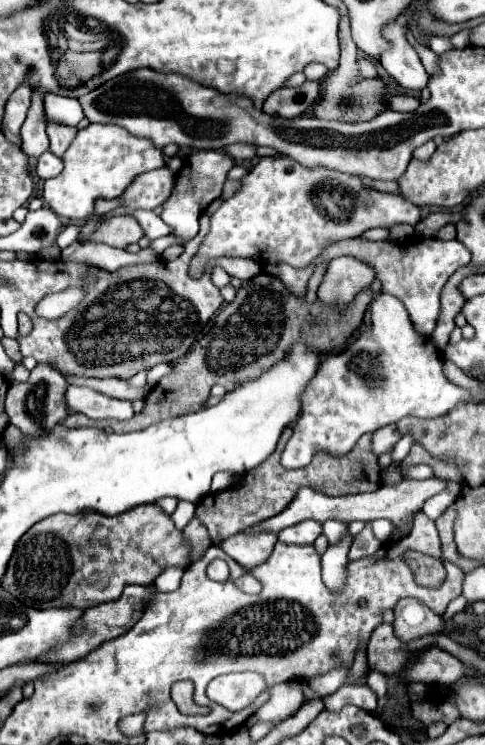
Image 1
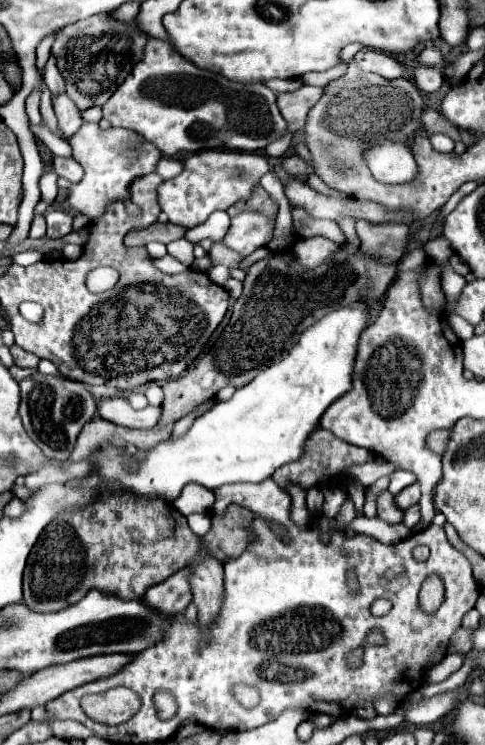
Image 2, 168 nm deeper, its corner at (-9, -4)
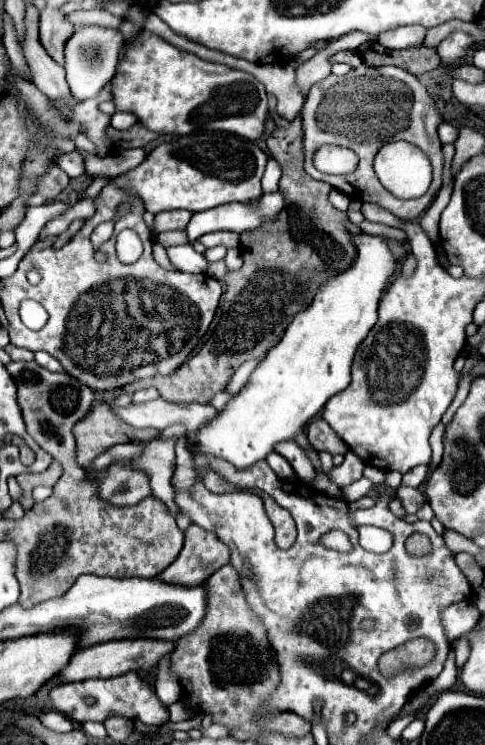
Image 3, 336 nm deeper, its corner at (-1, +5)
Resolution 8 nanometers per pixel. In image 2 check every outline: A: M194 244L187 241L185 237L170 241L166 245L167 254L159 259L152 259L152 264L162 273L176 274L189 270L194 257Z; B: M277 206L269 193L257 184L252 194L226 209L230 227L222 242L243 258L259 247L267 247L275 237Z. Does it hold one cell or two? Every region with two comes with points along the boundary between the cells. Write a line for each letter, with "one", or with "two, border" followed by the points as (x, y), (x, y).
A: two, border (167, 254), (174, 256), (190, 267)
B: two, border (230, 217), (243, 210), (256, 210), (274, 218)

